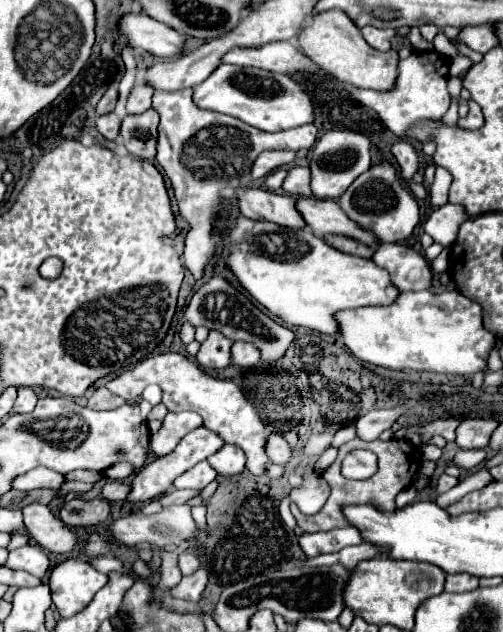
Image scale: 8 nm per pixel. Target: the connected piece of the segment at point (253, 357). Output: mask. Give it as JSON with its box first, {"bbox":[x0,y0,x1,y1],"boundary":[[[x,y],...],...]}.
{"bbox":[232,341,260,367],"boundary":[[[236,341],[232,345],[232,363],[240,367],[252,367],[260,361],[260,351],[248,341]]]}

